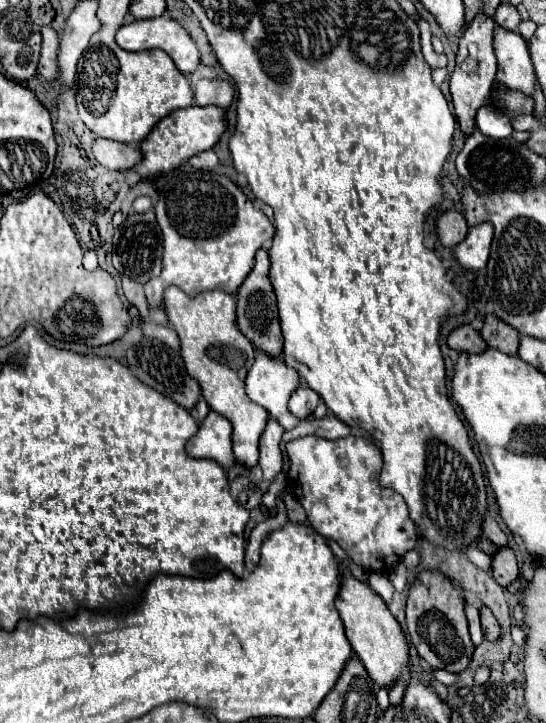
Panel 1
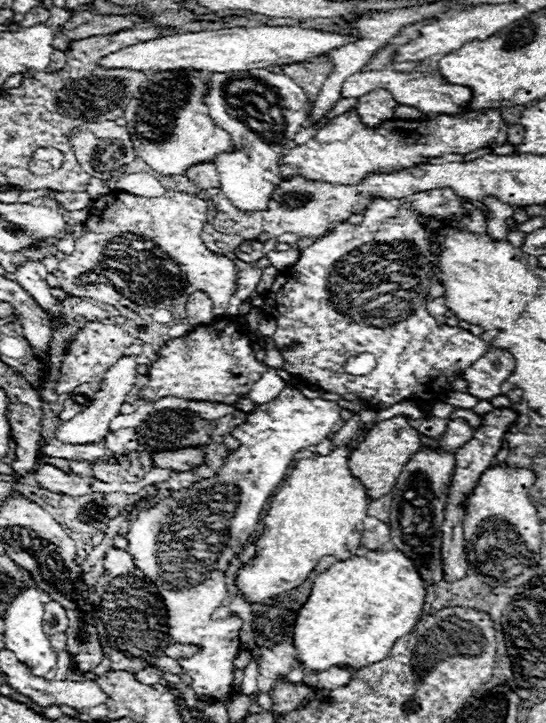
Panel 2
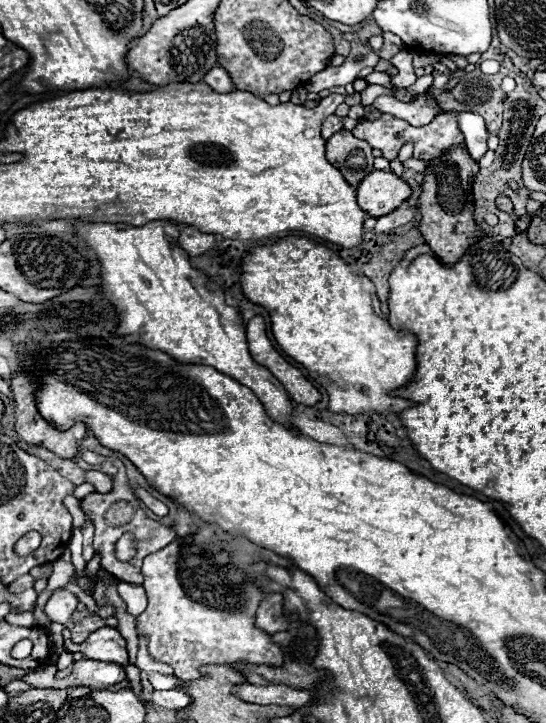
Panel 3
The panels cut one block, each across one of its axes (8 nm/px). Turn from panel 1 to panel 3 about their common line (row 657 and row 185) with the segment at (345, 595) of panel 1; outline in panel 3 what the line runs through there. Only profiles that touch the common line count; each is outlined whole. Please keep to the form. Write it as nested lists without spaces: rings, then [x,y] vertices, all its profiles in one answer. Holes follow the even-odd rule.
[[[374,170],[356,186],[356,192],[358,206],[370,216],[380,218],[396,210],[412,194],[412,188],[392,172]]]

